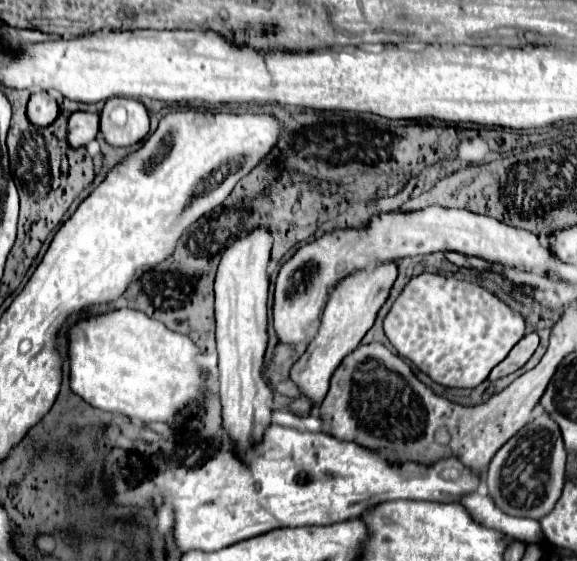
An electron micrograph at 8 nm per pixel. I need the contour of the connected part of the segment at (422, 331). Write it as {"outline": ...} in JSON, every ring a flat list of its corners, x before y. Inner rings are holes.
{"outline":[[420,274,412,278,384,318,384,332,398,354,412,360,434,382,448,388,474,388,484,382,490,370,502,362,514,344,524,336,524,328,526,324,520,312,506,306,488,290,472,282,444,278,438,274]]}

